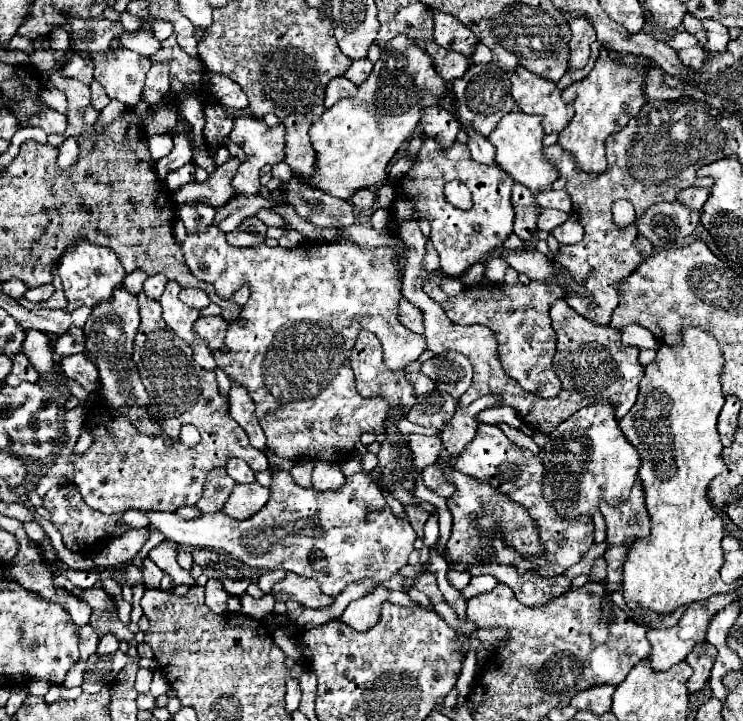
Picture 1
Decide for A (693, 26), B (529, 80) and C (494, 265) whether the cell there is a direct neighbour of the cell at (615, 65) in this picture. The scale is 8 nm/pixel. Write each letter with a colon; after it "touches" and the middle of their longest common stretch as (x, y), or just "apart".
A: apart
B: touches (573, 110)
C: apart

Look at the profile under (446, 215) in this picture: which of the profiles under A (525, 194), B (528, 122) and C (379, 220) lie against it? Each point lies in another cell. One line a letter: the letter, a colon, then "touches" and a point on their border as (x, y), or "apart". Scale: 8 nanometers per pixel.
A: touches (512, 207)
B: touches (506, 172)
C: touches (389, 219)

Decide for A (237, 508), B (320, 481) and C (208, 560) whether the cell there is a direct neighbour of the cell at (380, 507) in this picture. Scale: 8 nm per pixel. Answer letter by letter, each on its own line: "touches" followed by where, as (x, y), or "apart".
A: touches (251, 515)
B: touches (329, 490)
C: touches (227, 554)

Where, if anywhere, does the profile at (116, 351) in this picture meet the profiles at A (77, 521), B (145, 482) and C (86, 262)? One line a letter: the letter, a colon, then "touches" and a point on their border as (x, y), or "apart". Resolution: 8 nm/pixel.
A: apart
B: touches (138, 371)
C: touches (110, 298)

